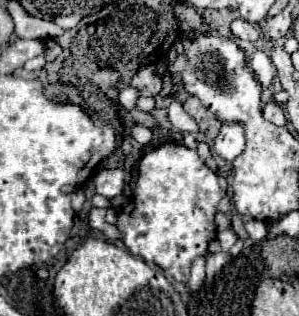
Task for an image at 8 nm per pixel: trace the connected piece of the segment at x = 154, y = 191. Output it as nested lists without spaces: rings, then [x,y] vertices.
[[[163,144],[147,152],[139,162],[137,188],[119,218],[123,244],[133,256],[157,264],[177,282],[187,284],[191,264],[199,256],[207,256],[209,242],[215,238],[217,204],[227,192],[219,186],[217,174],[209,170],[195,150],[181,144]]]

